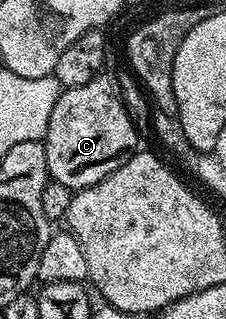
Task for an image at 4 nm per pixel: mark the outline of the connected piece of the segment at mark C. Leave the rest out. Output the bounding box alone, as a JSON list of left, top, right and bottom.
[43,75,137,190]

